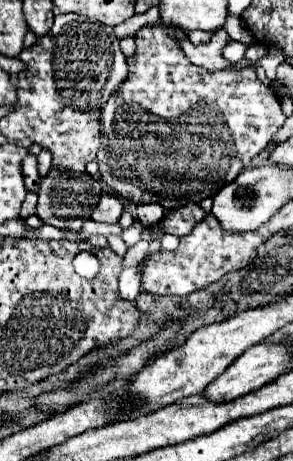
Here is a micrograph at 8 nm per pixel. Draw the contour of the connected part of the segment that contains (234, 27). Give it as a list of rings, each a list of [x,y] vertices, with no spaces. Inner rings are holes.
[[[232,16],[226,18],[226,24],[224,24],[222,28],[228,32],[228,36],[230,36],[232,40],[246,40],[246,44],[252,42],[248,28],[246,28],[240,20],[236,20],[236,18],[232,18]]]

